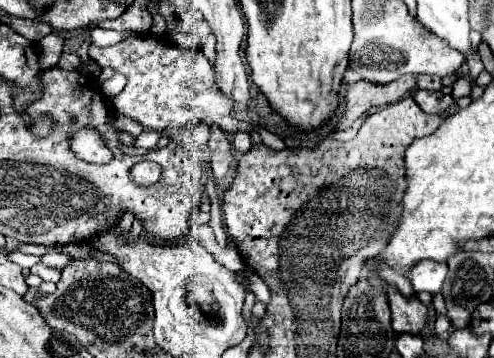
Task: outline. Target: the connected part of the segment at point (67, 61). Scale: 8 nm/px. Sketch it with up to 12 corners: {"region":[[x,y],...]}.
{"region":[[63,52],[58,66],[78,70],[80,59],[75,53]]}

